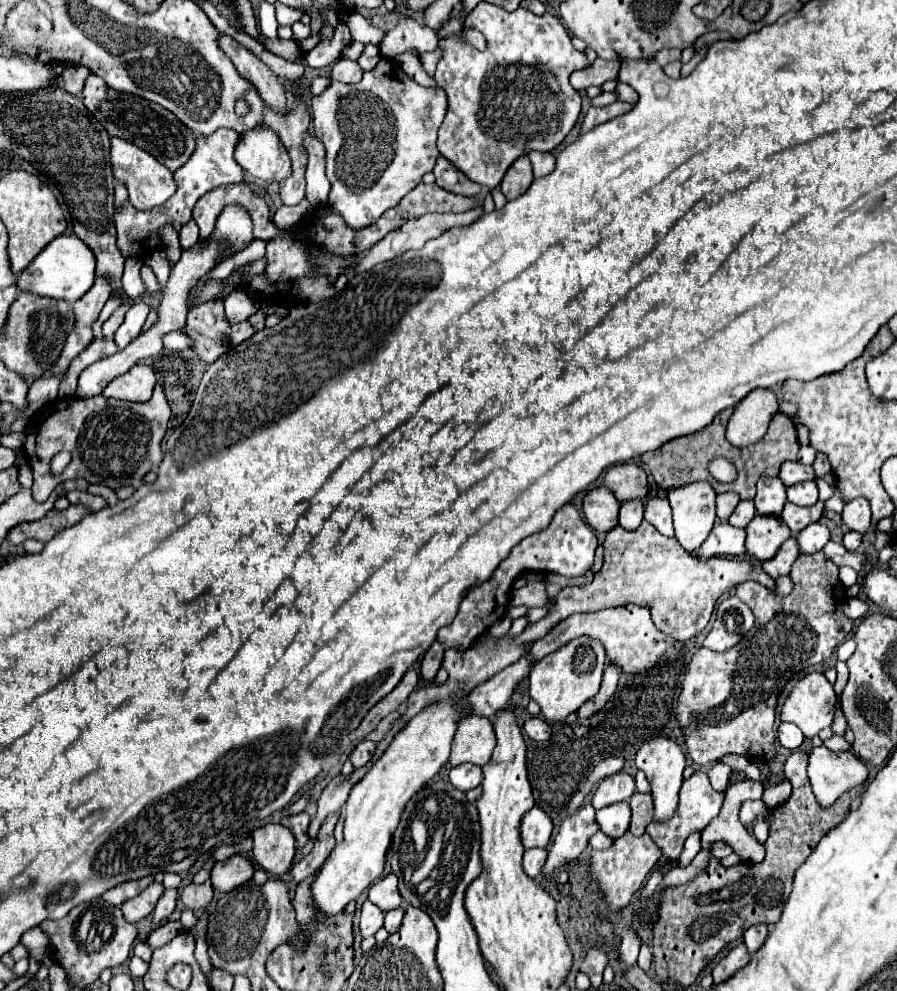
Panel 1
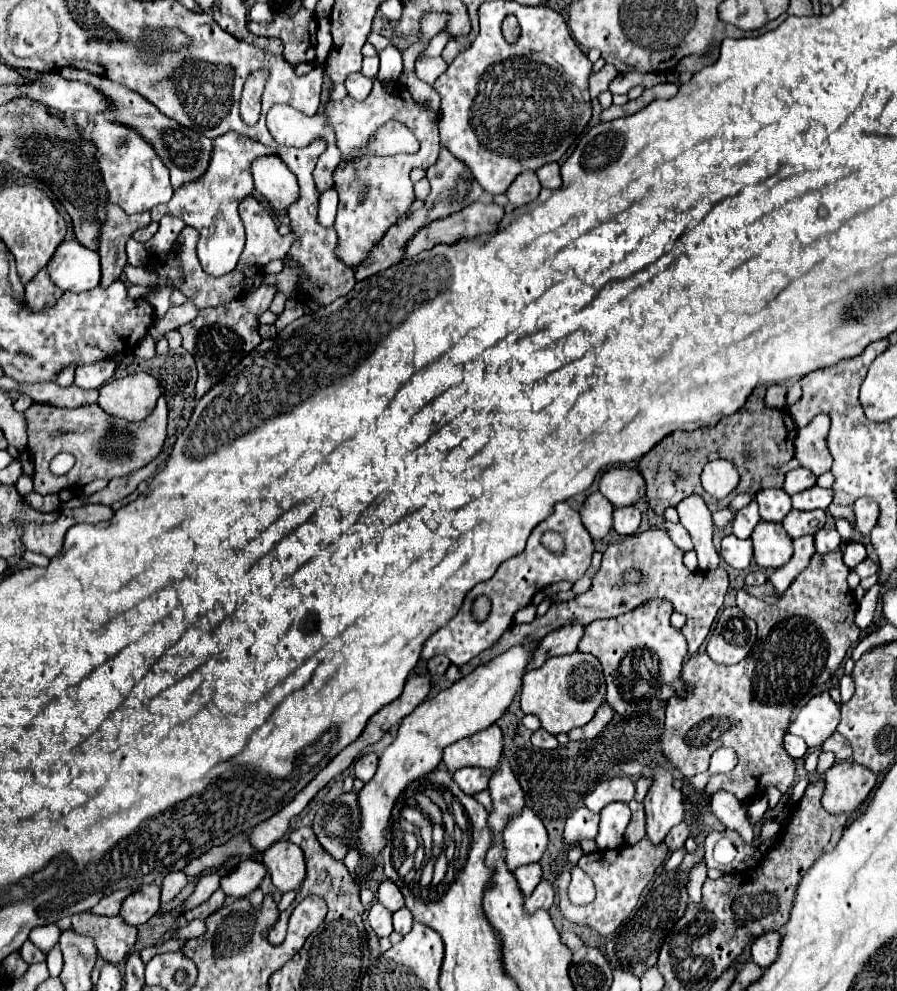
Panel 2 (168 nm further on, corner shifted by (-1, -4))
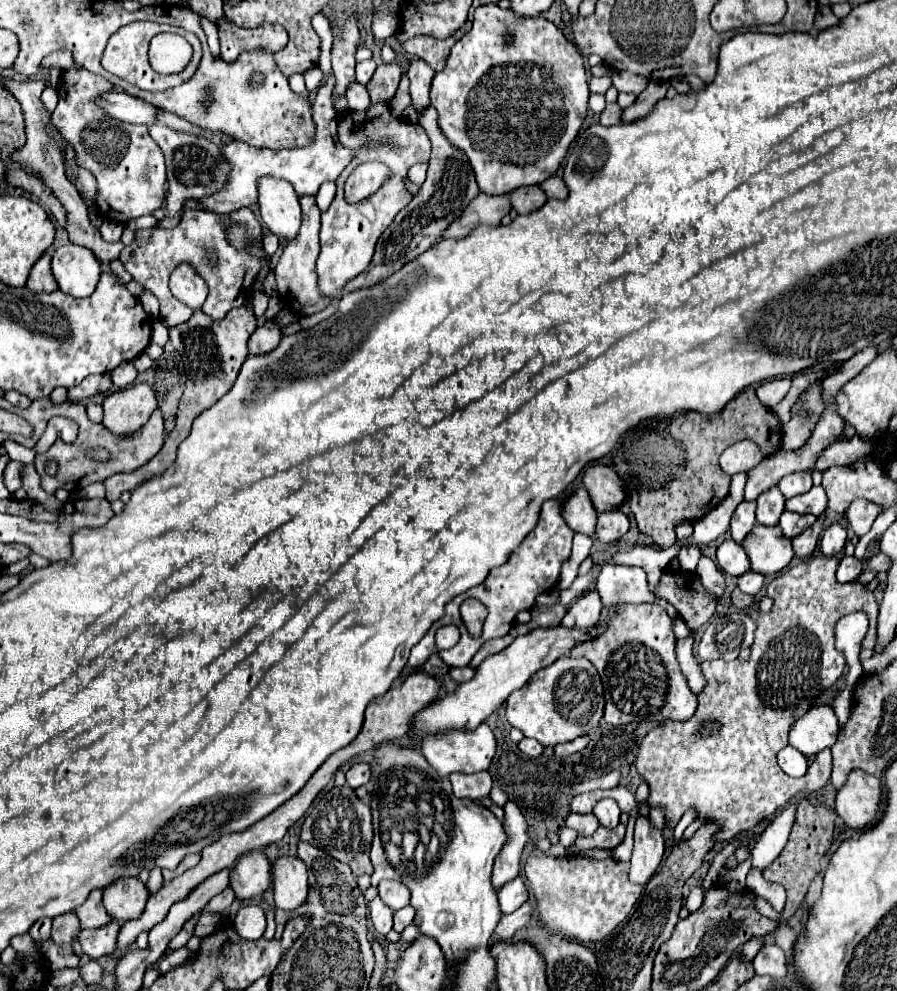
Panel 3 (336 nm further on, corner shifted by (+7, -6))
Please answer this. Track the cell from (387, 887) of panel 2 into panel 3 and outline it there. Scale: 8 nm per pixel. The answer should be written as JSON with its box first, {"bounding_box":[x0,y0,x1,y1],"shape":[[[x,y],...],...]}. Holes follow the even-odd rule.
{"bounding_box":[379,880,409,910],"shape":[[[383,880],[379,884],[379,896],[391,910],[401,910],[409,904],[409,888],[399,880]]]}

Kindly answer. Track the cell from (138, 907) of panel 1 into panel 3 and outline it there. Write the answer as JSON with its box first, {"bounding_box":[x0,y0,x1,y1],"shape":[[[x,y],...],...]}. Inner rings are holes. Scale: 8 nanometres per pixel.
{"bounding_box":[103,878,149,922],"shape":[[[139,878],[115,880],[111,888],[103,890],[103,904],[111,918],[119,922],[127,922],[127,920],[133,920],[135,916],[141,916],[147,896],[149,896],[149,890]]]}

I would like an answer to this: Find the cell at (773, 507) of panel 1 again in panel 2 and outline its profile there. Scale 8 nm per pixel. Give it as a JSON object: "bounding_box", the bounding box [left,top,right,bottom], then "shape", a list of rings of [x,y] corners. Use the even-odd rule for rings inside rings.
{"bounding_box":[755,488,791,522],"shape":[[[763,488],[755,496],[763,520],[781,522],[791,510],[791,496],[781,488]]]}

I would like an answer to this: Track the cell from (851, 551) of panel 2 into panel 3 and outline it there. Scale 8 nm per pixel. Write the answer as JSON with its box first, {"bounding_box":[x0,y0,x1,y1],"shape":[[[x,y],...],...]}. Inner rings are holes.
{"bounding_box":[837,556,863,582],"shape":[[[843,556],[839,570],[837,570],[837,580],[839,582],[855,582],[861,572],[863,572],[863,564],[855,556]]]}

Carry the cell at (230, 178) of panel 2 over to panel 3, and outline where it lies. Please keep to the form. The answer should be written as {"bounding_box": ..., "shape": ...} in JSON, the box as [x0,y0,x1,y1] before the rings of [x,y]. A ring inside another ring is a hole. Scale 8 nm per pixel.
{"bounding_box":[201,14,353,212],"shape":[[[315,14],[313,16],[313,28],[315,28],[315,32],[321,38],[321,62],[319,62],[319,68],[323,70],[323,74],[327,74],[325,84],[317,90],[315,100],[311,104],[313,118],[315,118],[315,138],[311,138],[311,144],[307,144],[303,148],[291,148],[291,150],[255,148],[255,146],[249,146],[249,144],[239,142],[239,140],[229,142],[227,146],[223,146],[223,154],[225,154],[227,162],[233,166],[231,176],[229,176],[229,184],[221,192],[217,192],[217,194],[213,194],[209,198],[203,198],[201,200],[203,208],[217,210],[217,212],[233,212],[237,208],[255,206],[257,204],[257,184],[259,184],[259,178],[263,178],[263,176],[273,176],[273,178],[291,182],[291,186],[295,188],[295,192],[299,196],[305,196],[305,194],[315,196],[323,182],[327,182],[327,180],[335,182],[337,176],[343,172],[343,168],[351,162],[353,152],[347,150],[345,146],[341,146],[339,138],[335,138],[335,134],[337,134],[335,108],[333,108],[333,102],[331,102],[331,88],[335,84],[335,76],[333,76],[333,70],[331,70],[331,48],[333,48],[331,22],[327,20],[325,14]]]}

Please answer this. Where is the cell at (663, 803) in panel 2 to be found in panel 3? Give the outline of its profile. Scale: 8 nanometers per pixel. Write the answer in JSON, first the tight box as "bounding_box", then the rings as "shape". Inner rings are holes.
{"bounding_box":[629,816,665,884],"shape":[[[639,816],[635,824],[635,844],[631,856],[629,880],[635,884],[647,884],[647,880],[657,872],[665,852],[663,830],[657,830],[649,818]]]}

